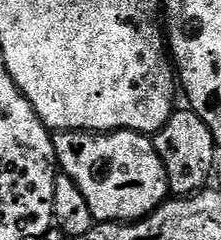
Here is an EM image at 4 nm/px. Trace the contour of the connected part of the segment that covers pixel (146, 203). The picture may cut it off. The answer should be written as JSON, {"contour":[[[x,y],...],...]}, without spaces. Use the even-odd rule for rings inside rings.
{"contour":[[[53,132],[60,171],[83,190],[97,222],[128,222],[151,215],[170,195],[163,162],[152,139],[139,132]]]}

